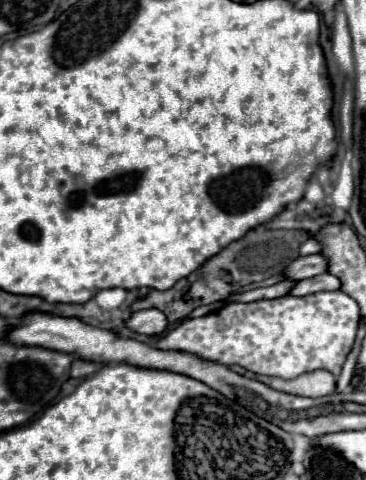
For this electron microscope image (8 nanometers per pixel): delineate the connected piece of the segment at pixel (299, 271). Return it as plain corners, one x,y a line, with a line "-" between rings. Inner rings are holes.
317,253
317,255
307,255
307,257
299,257
295,259
295,263
291,263
291,267
287,267
287,277
293,281
301,281
301,279
309,279
315,277
319,273
325,273
329,267
329,261

